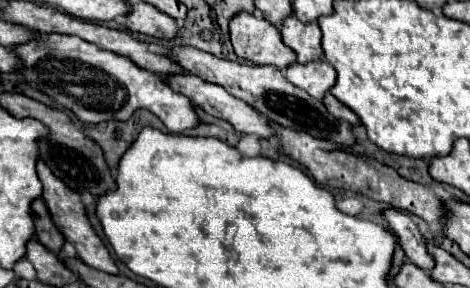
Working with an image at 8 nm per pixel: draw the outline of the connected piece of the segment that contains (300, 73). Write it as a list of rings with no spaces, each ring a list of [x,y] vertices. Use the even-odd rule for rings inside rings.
[[[313,60],[309,64],[289,64],[289,68],[285,70],[285,78],[305,90],[307,94],[311,94],[313,98],[321,100],[325,96],[325,92],[329,92],[337,80],[337,74],[333,72],[331,64],[325,60]]]

